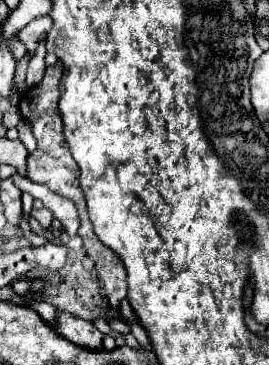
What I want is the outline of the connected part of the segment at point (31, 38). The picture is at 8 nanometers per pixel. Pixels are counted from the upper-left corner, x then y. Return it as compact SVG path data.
M42 16L42 18L32 20L24 30L20 30L18 38L26 44L26 48L28 48L28 54L30 54L30 56L34 56L34 52L36 52L38 44L46 38L46 32L48 32L50 28L52 28L52 20L50 20L48 16Z

